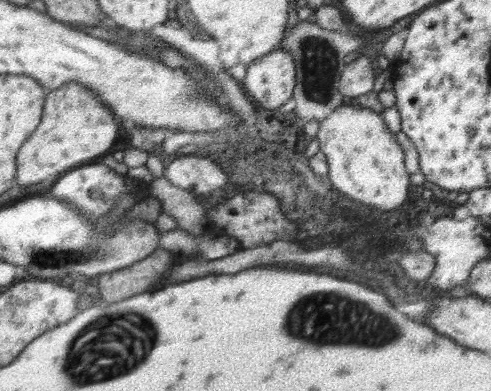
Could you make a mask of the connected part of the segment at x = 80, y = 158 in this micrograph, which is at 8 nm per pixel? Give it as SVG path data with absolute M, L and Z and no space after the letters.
M79 82L64 83L61 87L48 91L41 121L17 155L19 185L45 181L57 173L79 167L83 161L87 163L103 155L119 135L117 123L118 119L111 108L104 106L97 94Z

